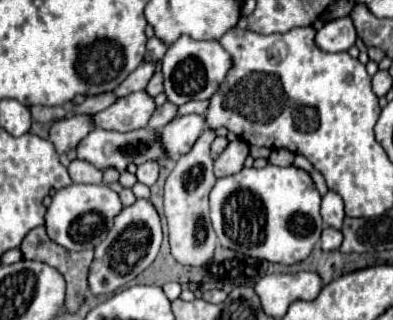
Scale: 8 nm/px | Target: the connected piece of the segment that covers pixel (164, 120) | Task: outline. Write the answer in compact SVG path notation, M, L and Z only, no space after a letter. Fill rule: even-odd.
M165 102L163 106L159 106L159 108L155 110L155 114L153 114L151 120L149 120L149 126L151 126L151 128L163 128L163 126L169 124L175 116L177 116L177 106L171 104L171 102Z

